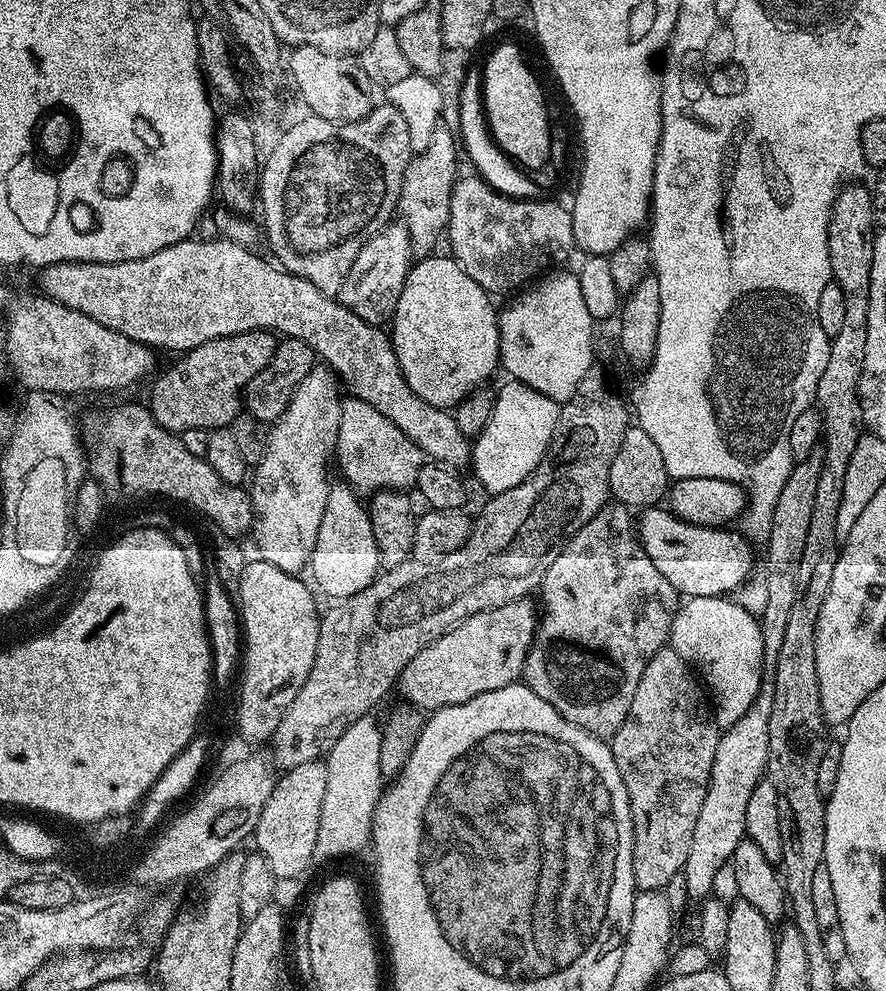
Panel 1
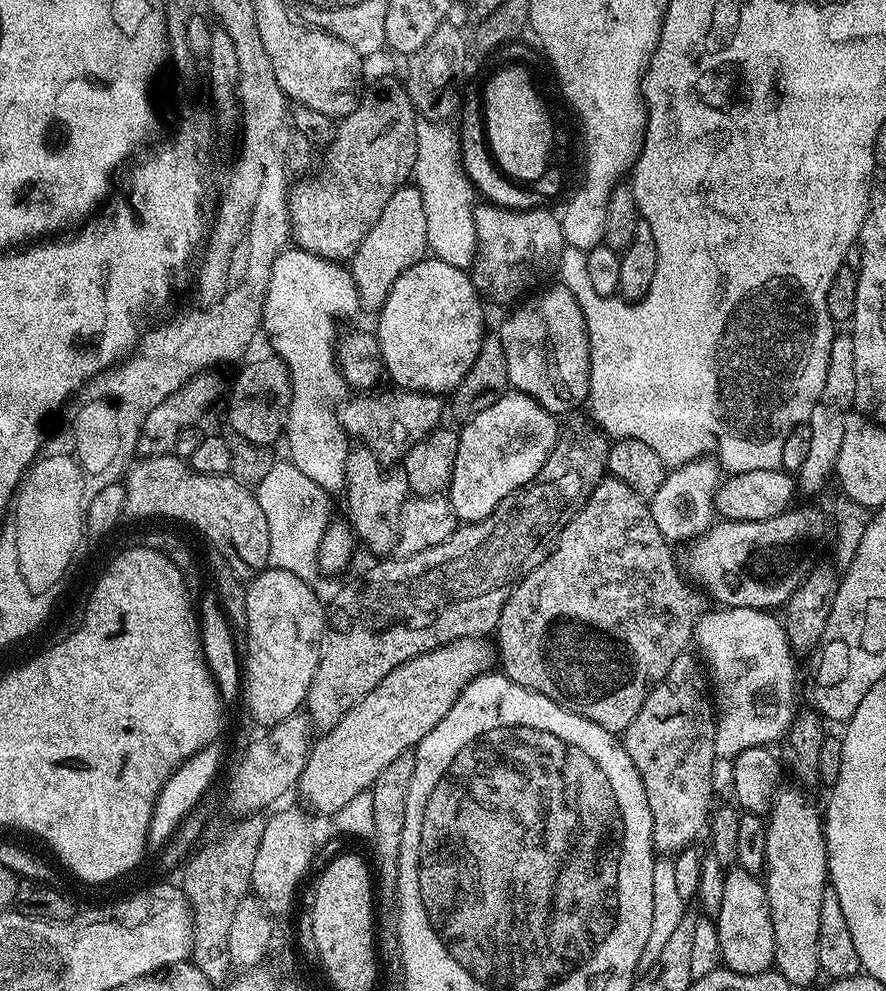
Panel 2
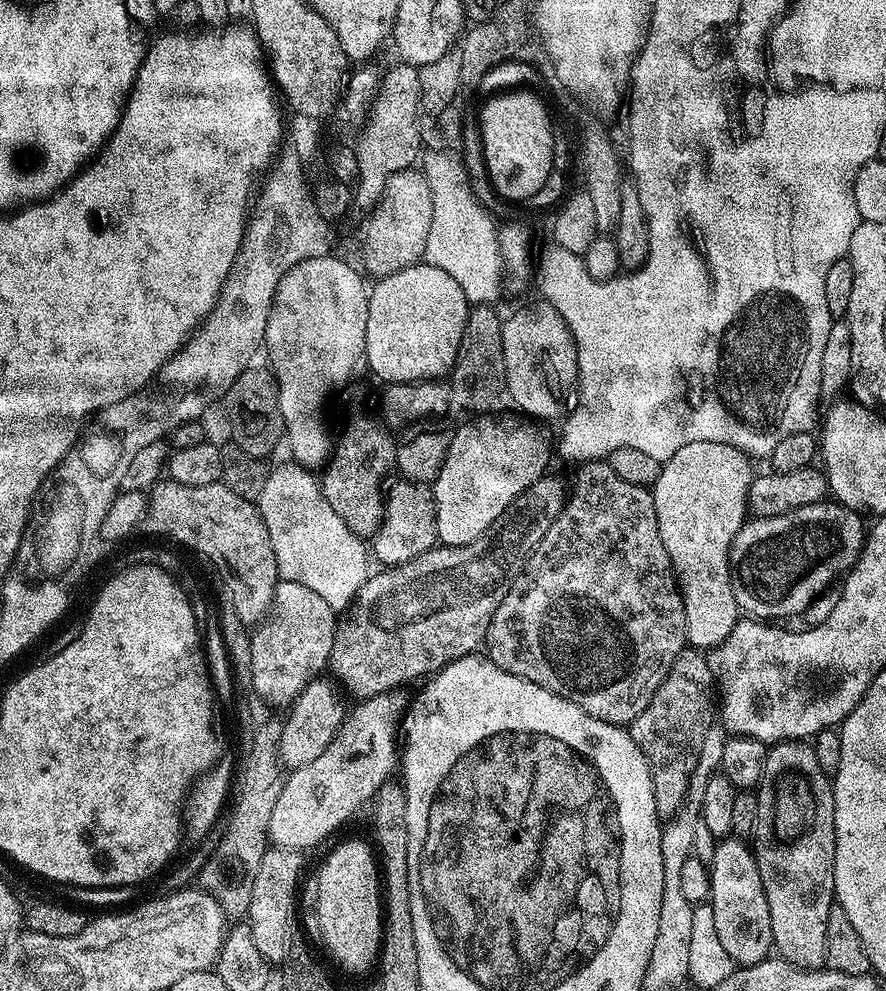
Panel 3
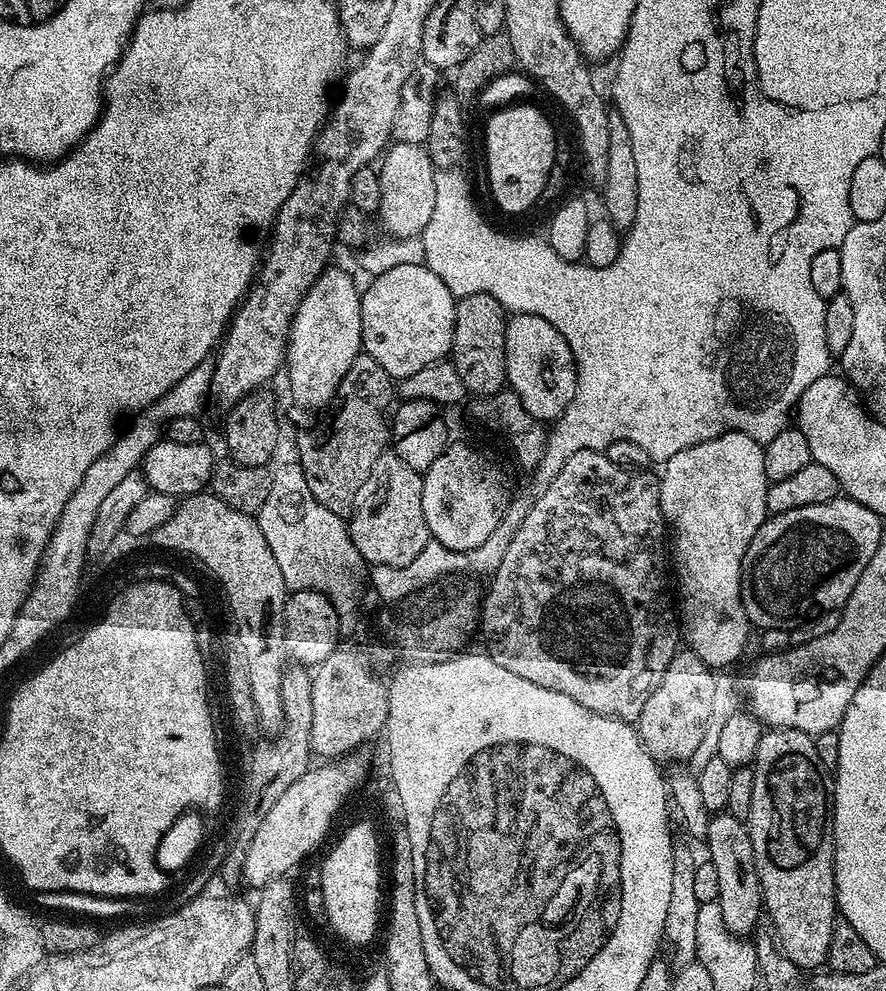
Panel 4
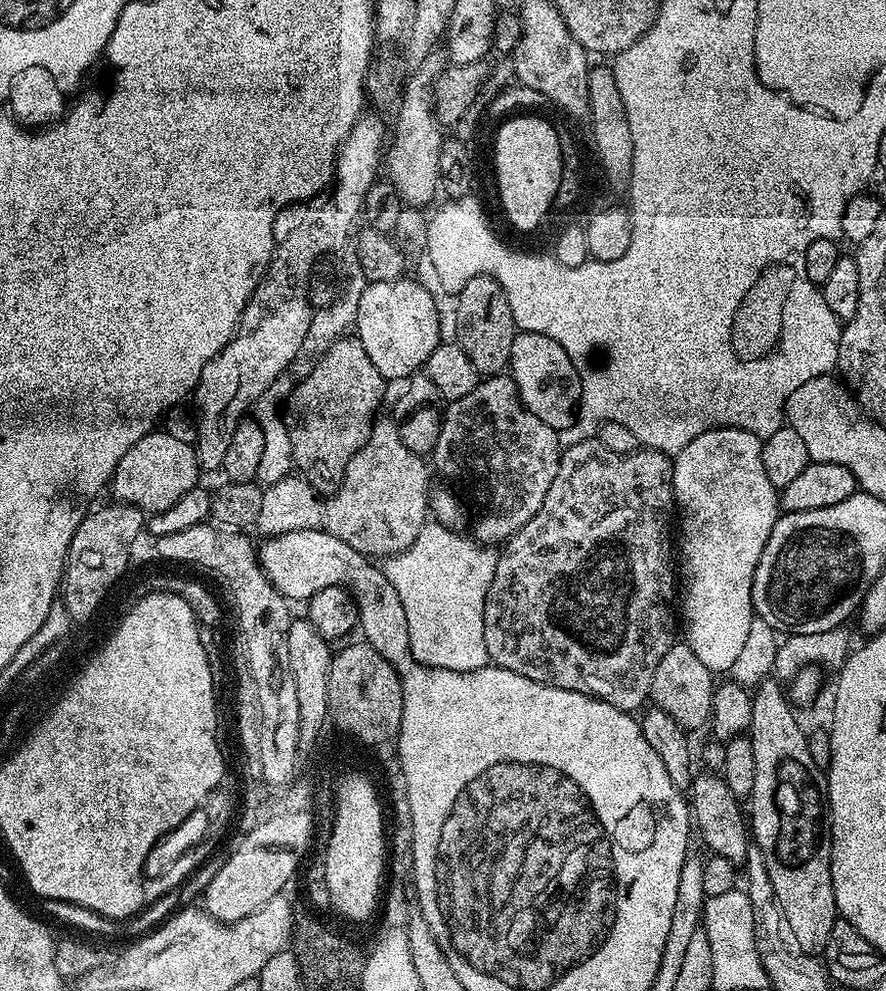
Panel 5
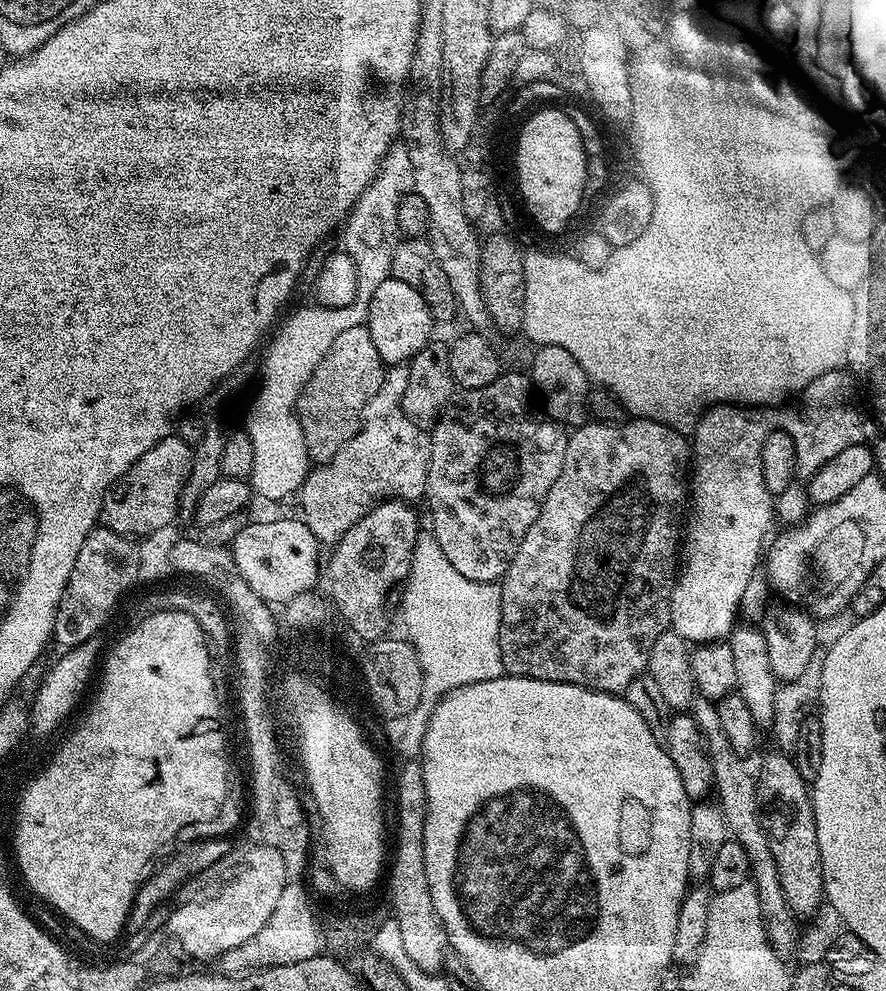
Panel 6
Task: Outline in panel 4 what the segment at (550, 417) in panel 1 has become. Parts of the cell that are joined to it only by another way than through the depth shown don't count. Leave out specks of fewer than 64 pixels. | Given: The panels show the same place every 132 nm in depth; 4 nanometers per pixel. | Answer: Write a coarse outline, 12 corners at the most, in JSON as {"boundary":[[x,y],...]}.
{"boundary":[[462,442],[423,477],[429,535],[486,542],[512,498],[505,472]]}

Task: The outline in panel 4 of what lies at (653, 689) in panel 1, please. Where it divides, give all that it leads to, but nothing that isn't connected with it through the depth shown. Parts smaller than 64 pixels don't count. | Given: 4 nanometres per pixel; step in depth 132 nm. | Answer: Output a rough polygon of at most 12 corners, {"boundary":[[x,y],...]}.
{"boundary":[[677,651],[642,706],[640,740],[657,762],[691,761],[717,673]]}

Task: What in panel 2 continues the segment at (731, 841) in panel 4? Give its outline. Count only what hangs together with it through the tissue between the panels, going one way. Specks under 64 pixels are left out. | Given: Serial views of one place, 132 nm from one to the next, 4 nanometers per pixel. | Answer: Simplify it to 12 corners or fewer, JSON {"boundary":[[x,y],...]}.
{"boundary":[[745,868],[725,875],[714,918],[723,967],[774,964],[768,889]]}

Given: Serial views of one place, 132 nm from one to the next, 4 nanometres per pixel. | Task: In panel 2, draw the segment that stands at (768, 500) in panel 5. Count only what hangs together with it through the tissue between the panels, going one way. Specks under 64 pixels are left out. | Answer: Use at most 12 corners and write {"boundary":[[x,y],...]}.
{"boundary":[[717,467],[673,469],[649,503],[670,542],[714,523]]}

